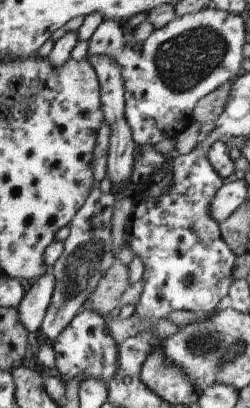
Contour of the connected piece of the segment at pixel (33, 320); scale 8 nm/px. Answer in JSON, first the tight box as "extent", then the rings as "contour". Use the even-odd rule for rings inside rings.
{"extent":[17,269,55,333],"contour":[[[50,269],[48,272],[34,281],[25,293],[21,303],[17,307],[17,317],[23,323],[23,327],[29,333],[37,331],[45,319],[47,307],[51,303],[51,296],[55,289],[55,277]]]}

